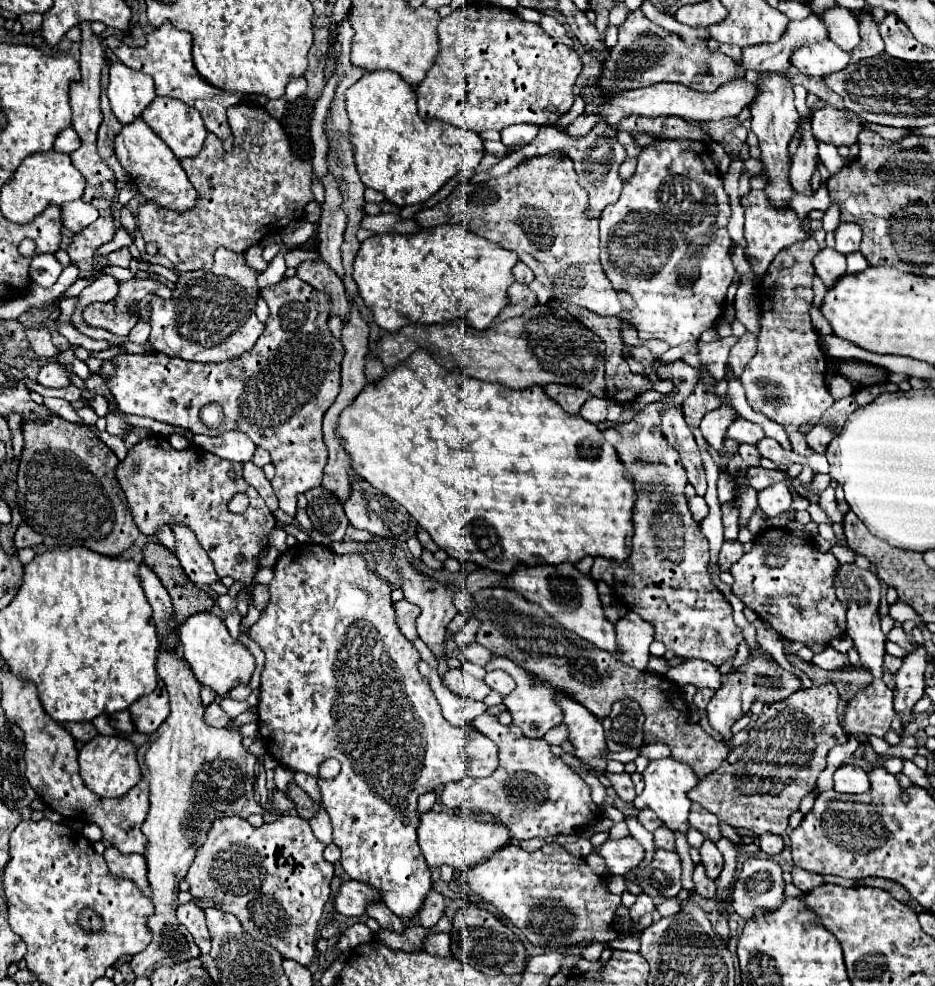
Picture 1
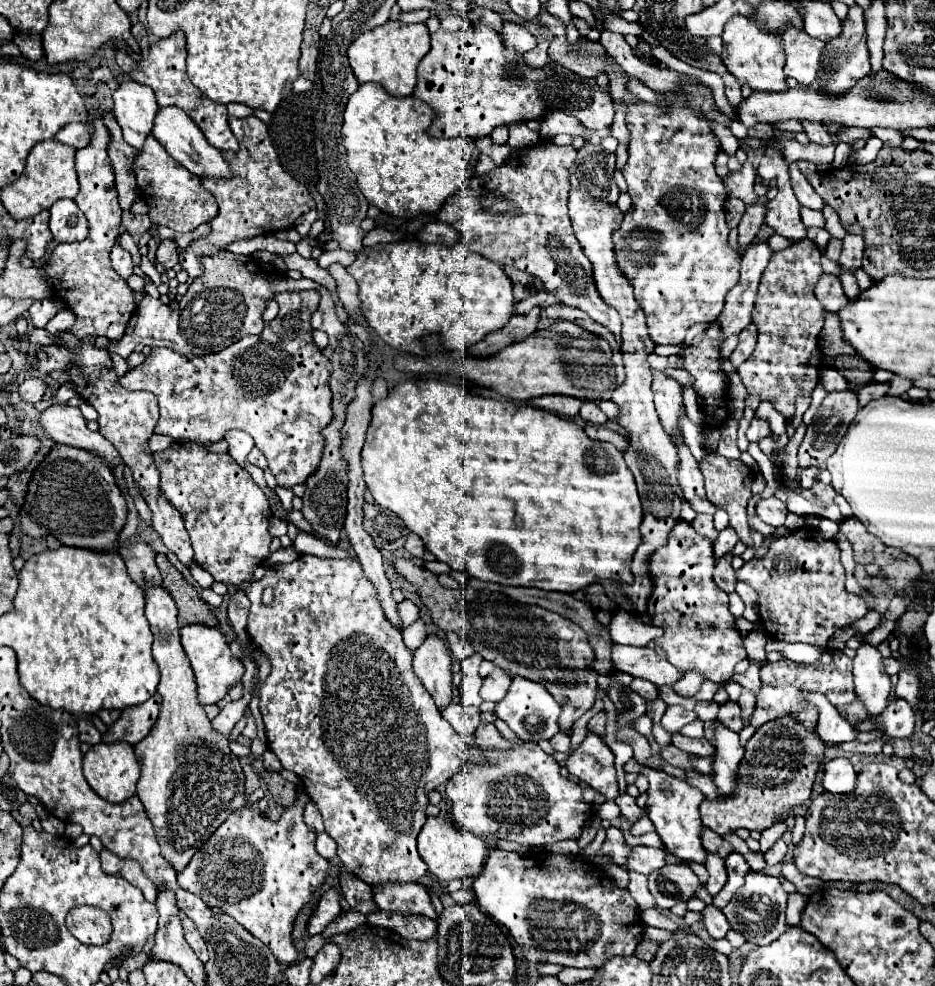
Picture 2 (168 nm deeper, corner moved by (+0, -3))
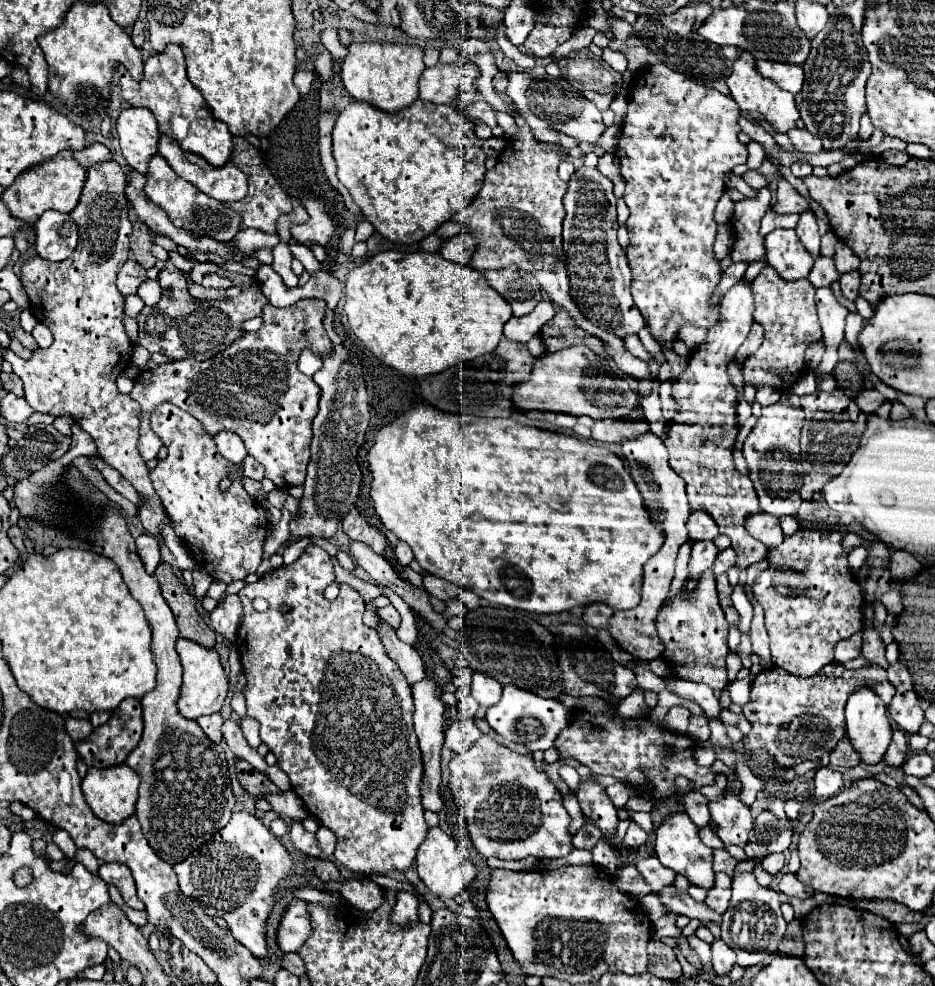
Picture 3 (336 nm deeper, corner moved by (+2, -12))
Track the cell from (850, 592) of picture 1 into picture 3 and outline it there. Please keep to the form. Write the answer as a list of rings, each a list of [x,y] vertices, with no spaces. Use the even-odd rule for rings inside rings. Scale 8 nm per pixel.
[[[859,687],[845,705],[847,735],[865,763],[877,763],[891,741],[891,725],[883,699],[871,687]]]

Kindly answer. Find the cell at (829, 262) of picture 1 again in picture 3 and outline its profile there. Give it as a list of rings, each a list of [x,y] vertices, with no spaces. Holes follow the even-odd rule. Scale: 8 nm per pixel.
[[[819,287],[815,301],[817,301],[819,323],[823,329],[823,343],[825,343],[825,355],[823,355],[823,361],[819,363],[819,371],[831,375],[839,361],[837,347],[843,341],[843,327],[849,311],[835,299],[829,287]]]

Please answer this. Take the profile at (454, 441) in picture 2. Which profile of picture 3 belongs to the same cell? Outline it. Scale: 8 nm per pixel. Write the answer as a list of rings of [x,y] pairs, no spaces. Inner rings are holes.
[[[419,403],[375,433],[373,447],[367,453],[367,463],[373,475],[369,495],[373,499],[373,507],[379,519],[383,521],[383,525],[389,531],[393,531],[401,541],[411,545],[415,559],[427,573],[453,581],[455,585],[483,597],[491,605],[523,609],[533,613],[561,613],[573,609],[575,605],[589,605],[595,601],[603,601],[617,609],[633,609],[641,599],[643,565],[663,545],[663,531],[651,523],[647,509],[643,507],[643,499],[623,459],[617,457],[615,453],[605,451],[605,447],[601,445],[589,445],[587,441],[575,439],[565,433],[517,425],[511,419],[487,419],[487,417],[479,419],[475,415],[445,413],[435,409],[433,405]]]

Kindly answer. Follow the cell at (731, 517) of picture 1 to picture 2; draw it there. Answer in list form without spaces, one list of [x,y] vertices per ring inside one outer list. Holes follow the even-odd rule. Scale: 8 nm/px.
[[[729,526],[729,528],[725,528],[723,532],[719,532],[719,536],[717,536],[717,540],[715,540],[715,544],[713,544],[713,548],[715,548],[715,558],[721,558],[721,556],[725,556],[725,554],[729,554],[731,550],[733,550],[733,546],[737,544],[737,534],[735,534],[735,530]]]

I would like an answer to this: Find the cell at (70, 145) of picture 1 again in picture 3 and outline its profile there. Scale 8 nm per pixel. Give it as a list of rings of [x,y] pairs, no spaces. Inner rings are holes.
[[[91,143],[89,147],[79,149],[79,151],[71,149],[71,153],[75,155],[77,163],[81,163],[83,167],[91,167],[95,163],[101,163],[103,159],[111,159],[111,151],[101,143]]]

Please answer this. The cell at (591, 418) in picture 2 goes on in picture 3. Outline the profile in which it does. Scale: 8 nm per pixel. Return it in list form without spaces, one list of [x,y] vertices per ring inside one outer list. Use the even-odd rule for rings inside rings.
[[[644,418],[639,423],[625,425],[615,423],[613,419],[597,419],[593,423],[593,439],[595,441],[615,441],[619,443],[619,439],[634,439],[648,429],[647,420]]]

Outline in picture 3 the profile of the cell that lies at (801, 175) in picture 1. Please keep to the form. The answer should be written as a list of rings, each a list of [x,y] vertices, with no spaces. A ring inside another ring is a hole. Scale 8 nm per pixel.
[[[805,209],[799,213],[799,225],[795,227],[801,243],[805,245],[805,249],[817,257],[819,255],[819,233],[817,233],[817,221],[815,221],[815,213],[813,209]]]

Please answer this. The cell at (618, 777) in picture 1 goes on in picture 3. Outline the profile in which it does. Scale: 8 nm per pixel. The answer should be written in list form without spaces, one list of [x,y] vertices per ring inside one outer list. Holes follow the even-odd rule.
[[[631,819],[631,821],[629,821],[627,835],[625,835],[625,839],[623,839],[623,845],[629,847],[629,849],[637,849],[637,847],[641,847],[645,841],[647,841],[647,833]]]

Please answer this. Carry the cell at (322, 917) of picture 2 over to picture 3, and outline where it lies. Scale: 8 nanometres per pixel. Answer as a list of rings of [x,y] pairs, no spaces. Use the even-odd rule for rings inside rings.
[[[295,899],[283,915],[277,931],[277,941],[283,951],[297,951],[313,935],[311,913],[307,911],[307,905],[309,903],[303,899]]]

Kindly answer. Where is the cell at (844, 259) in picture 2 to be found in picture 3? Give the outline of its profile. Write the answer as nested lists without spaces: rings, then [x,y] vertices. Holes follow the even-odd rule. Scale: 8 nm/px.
[[[849,271],[849,273],[841,273],[839,275],[839,283],[841,283],[841,291],[845,297],[849,297],[851,301],[857,297],[859,293],[859,283],[861,283],[861,275],[859,271]]]

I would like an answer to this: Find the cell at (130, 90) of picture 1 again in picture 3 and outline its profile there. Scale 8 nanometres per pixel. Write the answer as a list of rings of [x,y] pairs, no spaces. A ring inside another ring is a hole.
[[[127,107],[121,111],[115,129],[129,167],[147,173],[147,163],[157,153],[159,139],[159,127],[151,111],[145,107]]]

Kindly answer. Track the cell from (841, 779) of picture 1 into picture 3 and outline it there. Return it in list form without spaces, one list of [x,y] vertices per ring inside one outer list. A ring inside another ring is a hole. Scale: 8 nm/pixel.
[[[819,767],[815,773],[815,797],[817,799],[829,799],[831,795],[837,795],[843,785],[843,773],[833,767]]]

